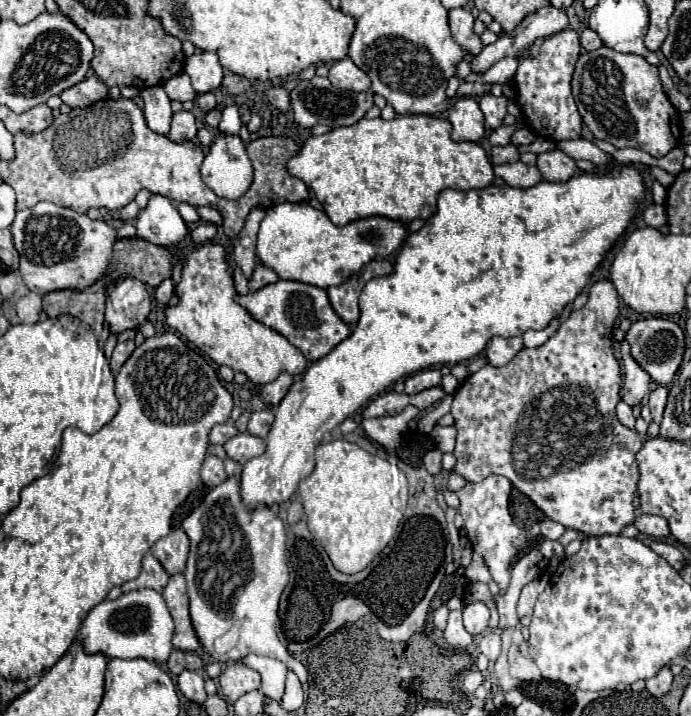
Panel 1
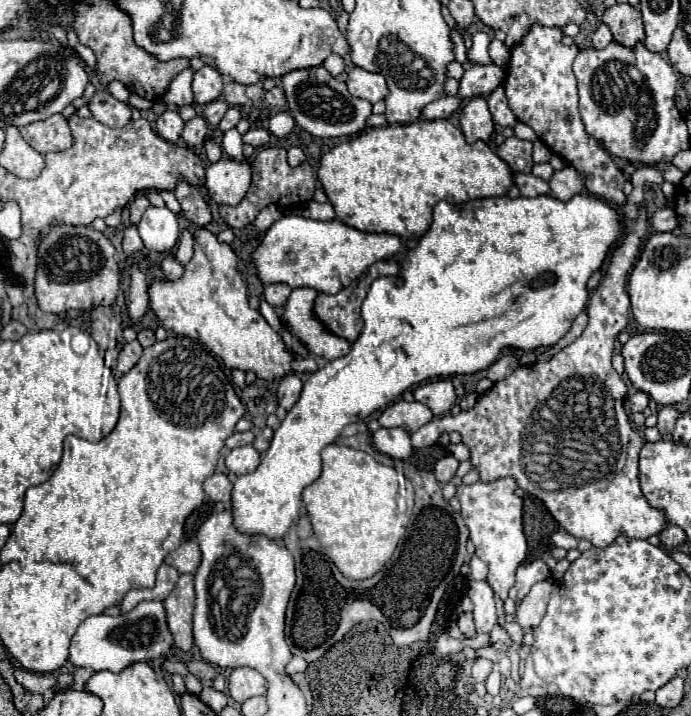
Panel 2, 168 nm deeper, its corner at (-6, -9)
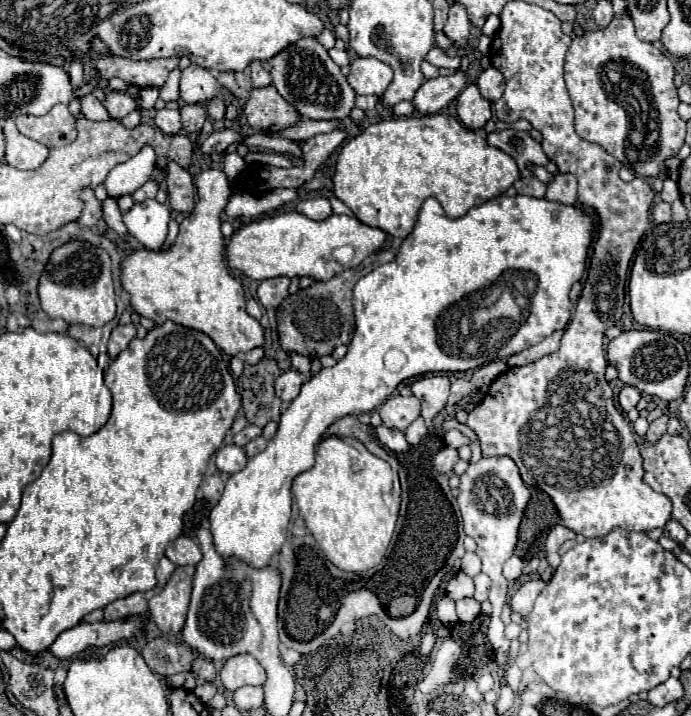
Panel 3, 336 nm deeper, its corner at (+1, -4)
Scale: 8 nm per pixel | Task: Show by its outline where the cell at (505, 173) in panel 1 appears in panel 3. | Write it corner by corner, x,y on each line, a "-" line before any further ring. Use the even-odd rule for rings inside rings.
520,177
514,183
514,189
522,195
532,195
532,197
544,197
544,193
546,193
546,185
542,181
538,181
536,177

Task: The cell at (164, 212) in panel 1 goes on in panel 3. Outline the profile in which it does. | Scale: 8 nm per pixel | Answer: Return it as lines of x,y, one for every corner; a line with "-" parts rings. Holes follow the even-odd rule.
146,199
144,203
134,205
128,213
122,215
128,233
136,237
146,249
160,251
166,235
168,235
168,221
170,209
156,199

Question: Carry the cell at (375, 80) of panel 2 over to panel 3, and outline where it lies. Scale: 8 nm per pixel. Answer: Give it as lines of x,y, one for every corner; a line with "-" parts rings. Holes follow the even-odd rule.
354,59
350,63
348,83
358,95
376,95
380,97
386,87
392,83
392,69
378,59

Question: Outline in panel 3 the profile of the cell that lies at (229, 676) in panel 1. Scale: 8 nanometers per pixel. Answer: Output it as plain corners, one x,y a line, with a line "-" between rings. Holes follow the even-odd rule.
252,655
230,657
220,671
220,681
228,691
236,691
242,685
262,685
264,679
264,669

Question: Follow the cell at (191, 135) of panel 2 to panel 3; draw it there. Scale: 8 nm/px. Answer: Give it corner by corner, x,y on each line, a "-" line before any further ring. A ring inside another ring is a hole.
182,105
180,117
182,117
182,129
186,133
198,133
206,121
206,109
202,105

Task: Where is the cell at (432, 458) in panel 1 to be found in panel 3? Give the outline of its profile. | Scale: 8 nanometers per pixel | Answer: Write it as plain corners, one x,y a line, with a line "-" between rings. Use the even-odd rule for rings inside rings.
444,447
440,449
434,457
432,457
432,465
438,473
450,473
452,467
456,465
458,461
458,451
456,449
450,449
450,447

